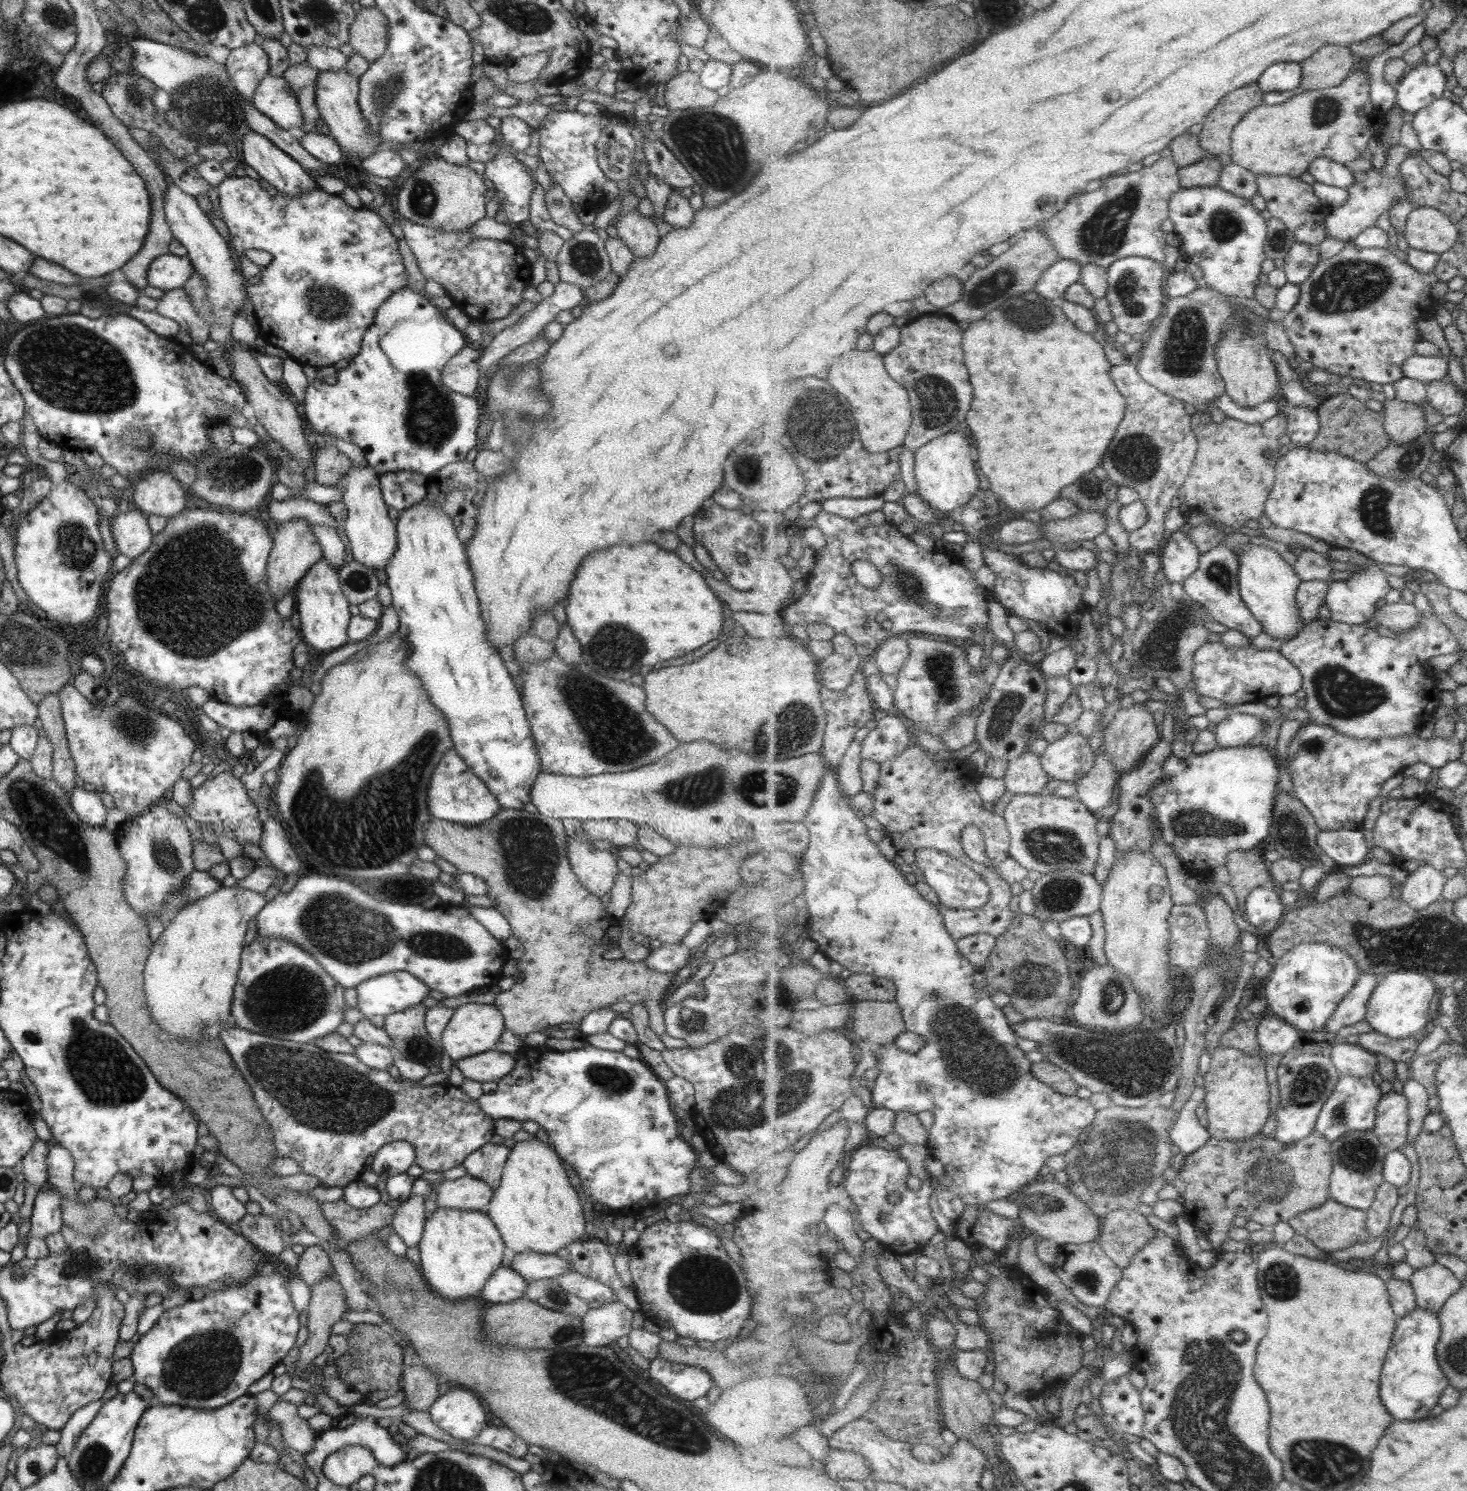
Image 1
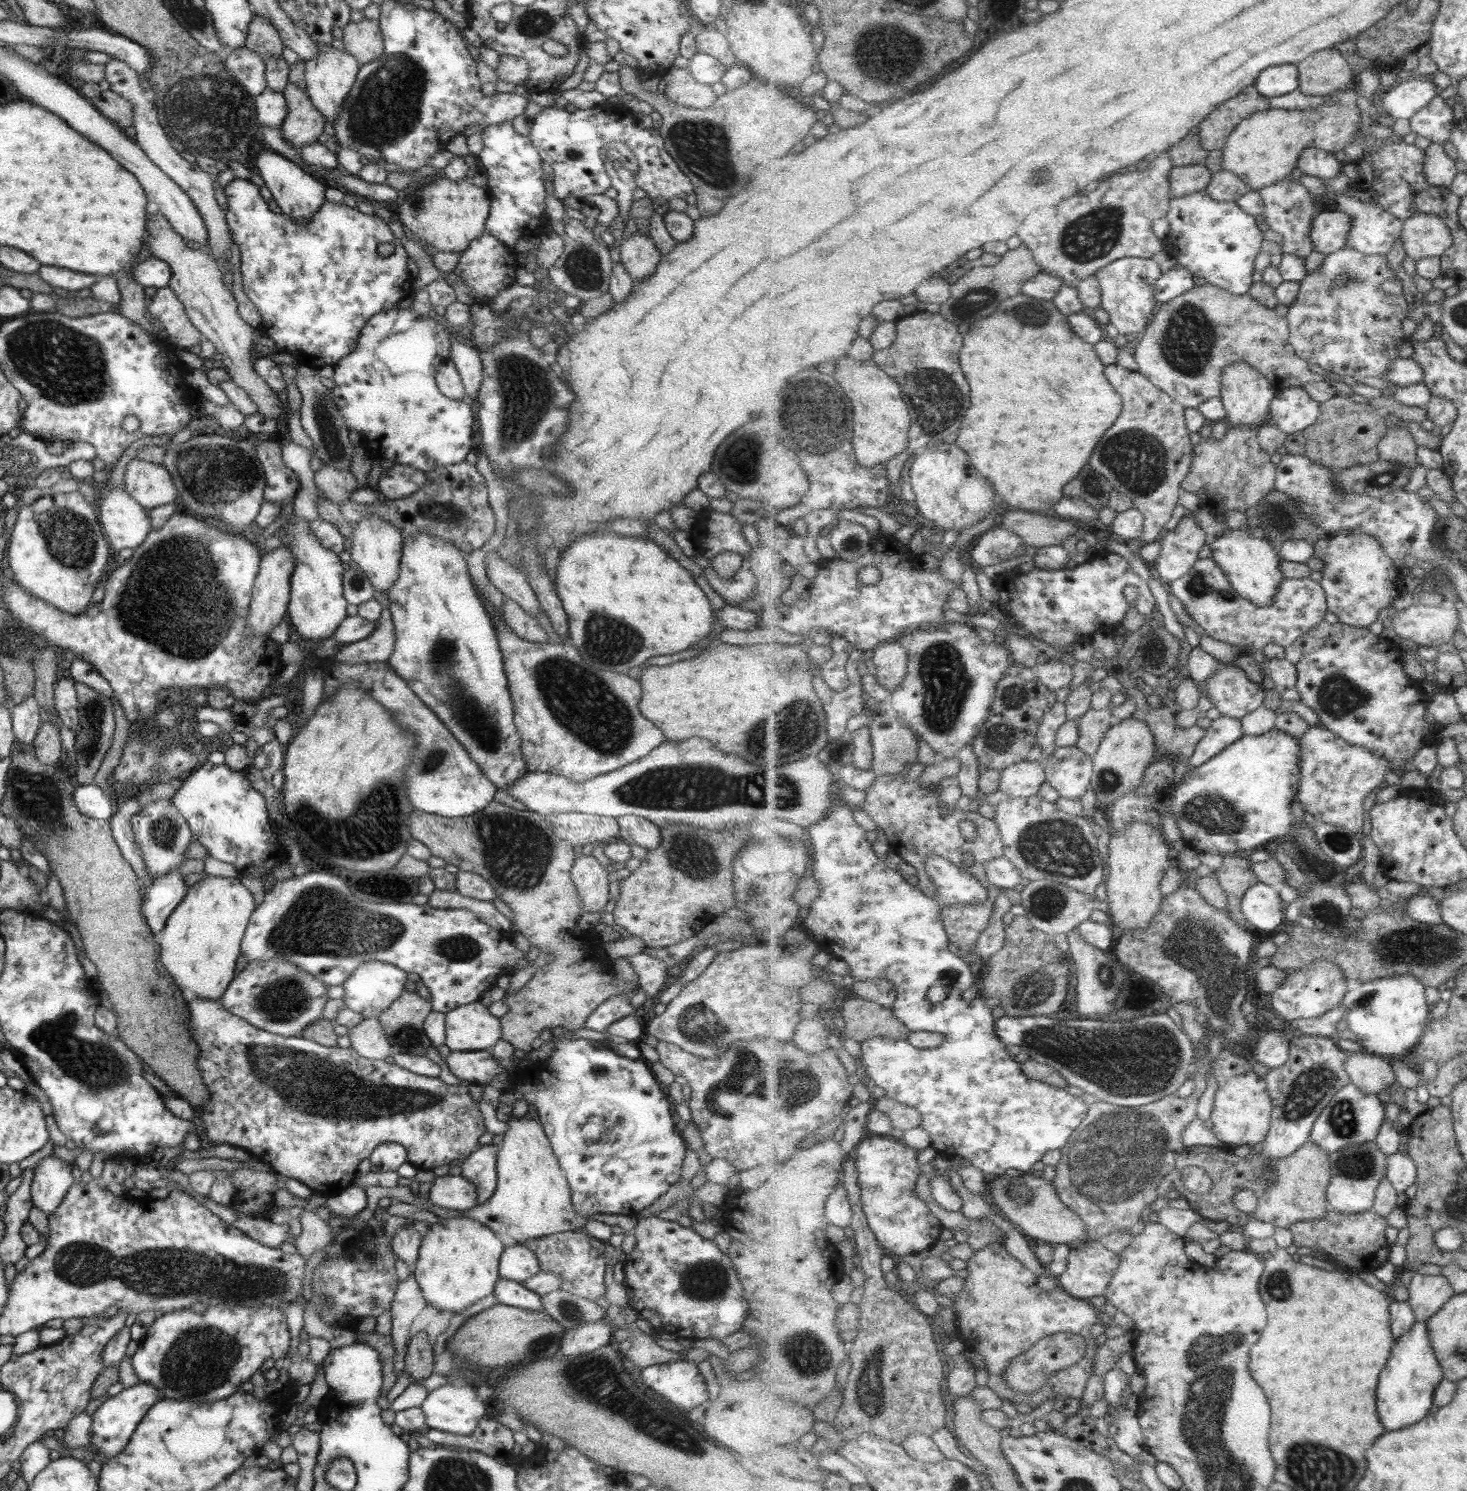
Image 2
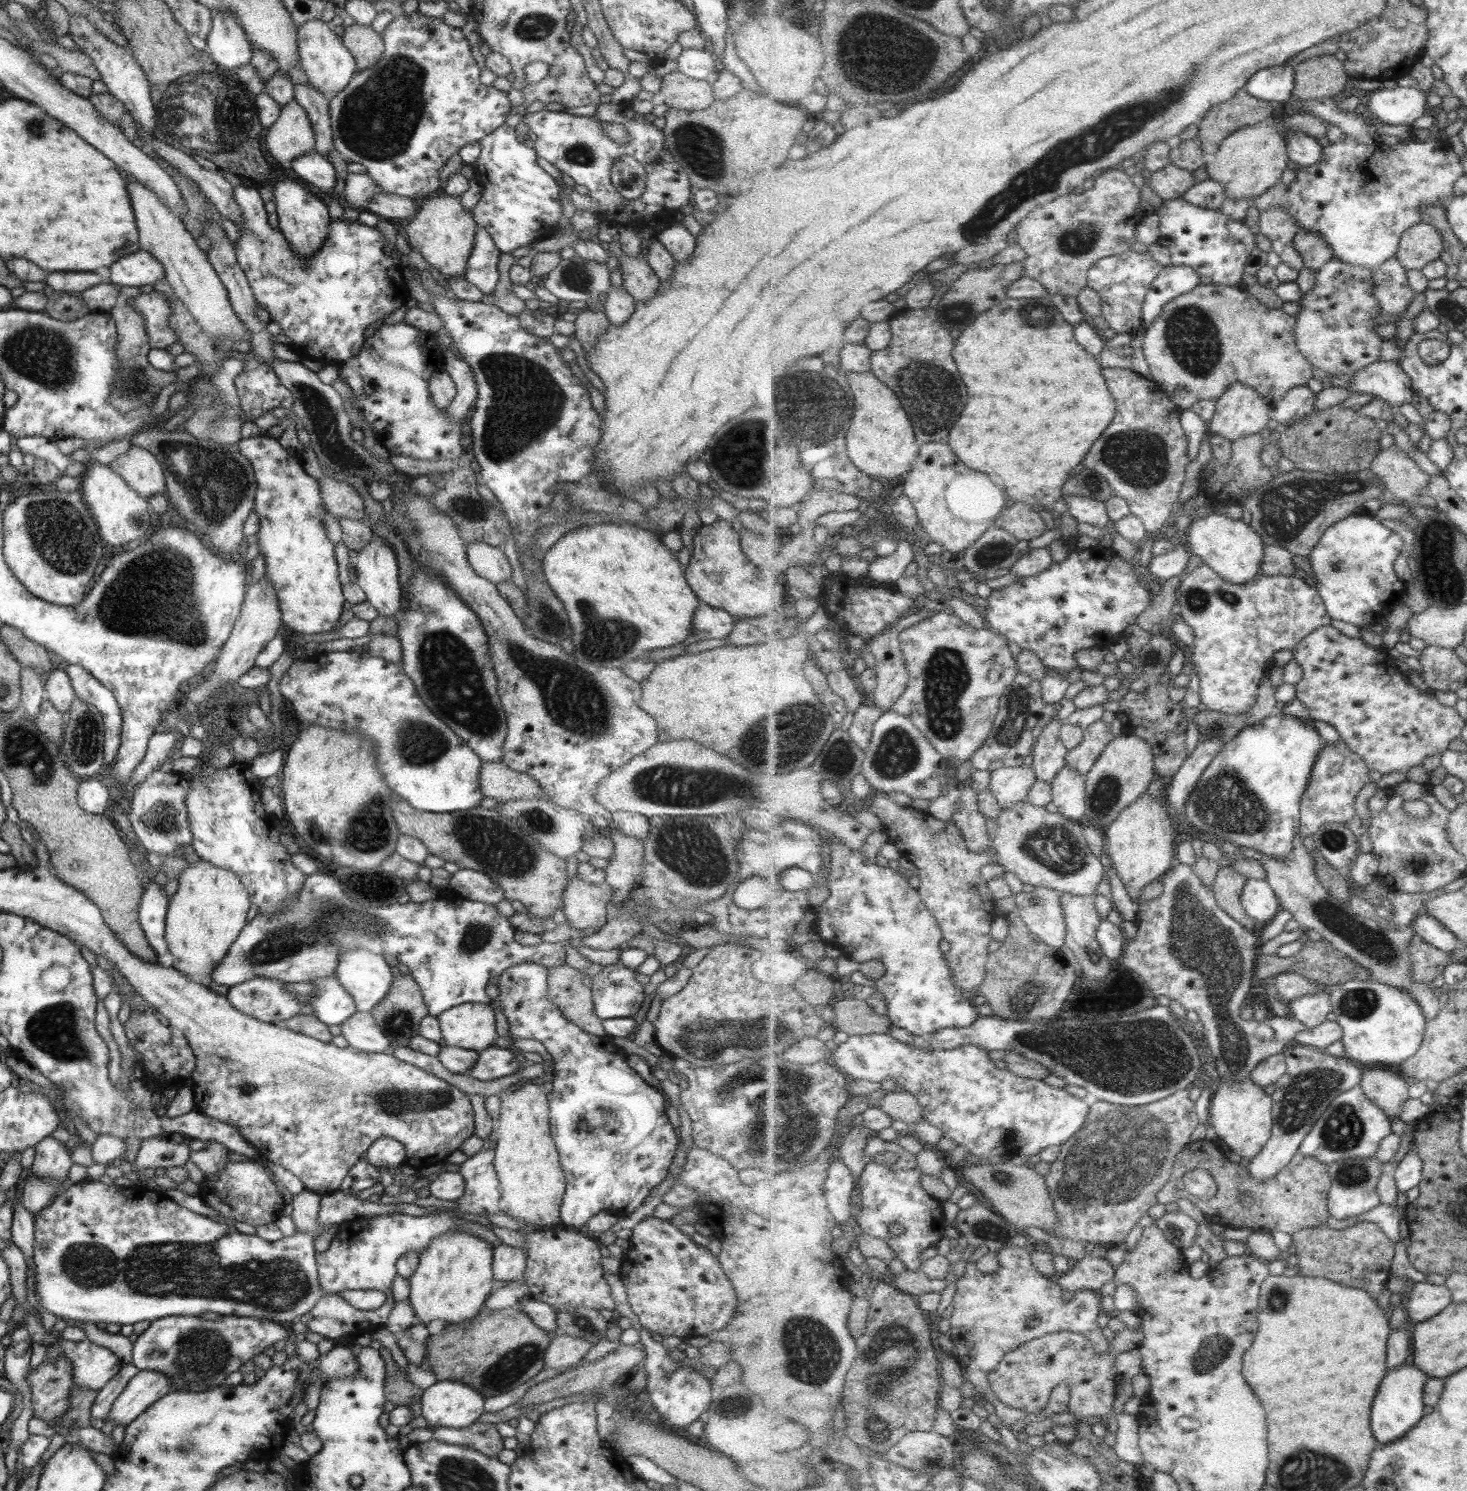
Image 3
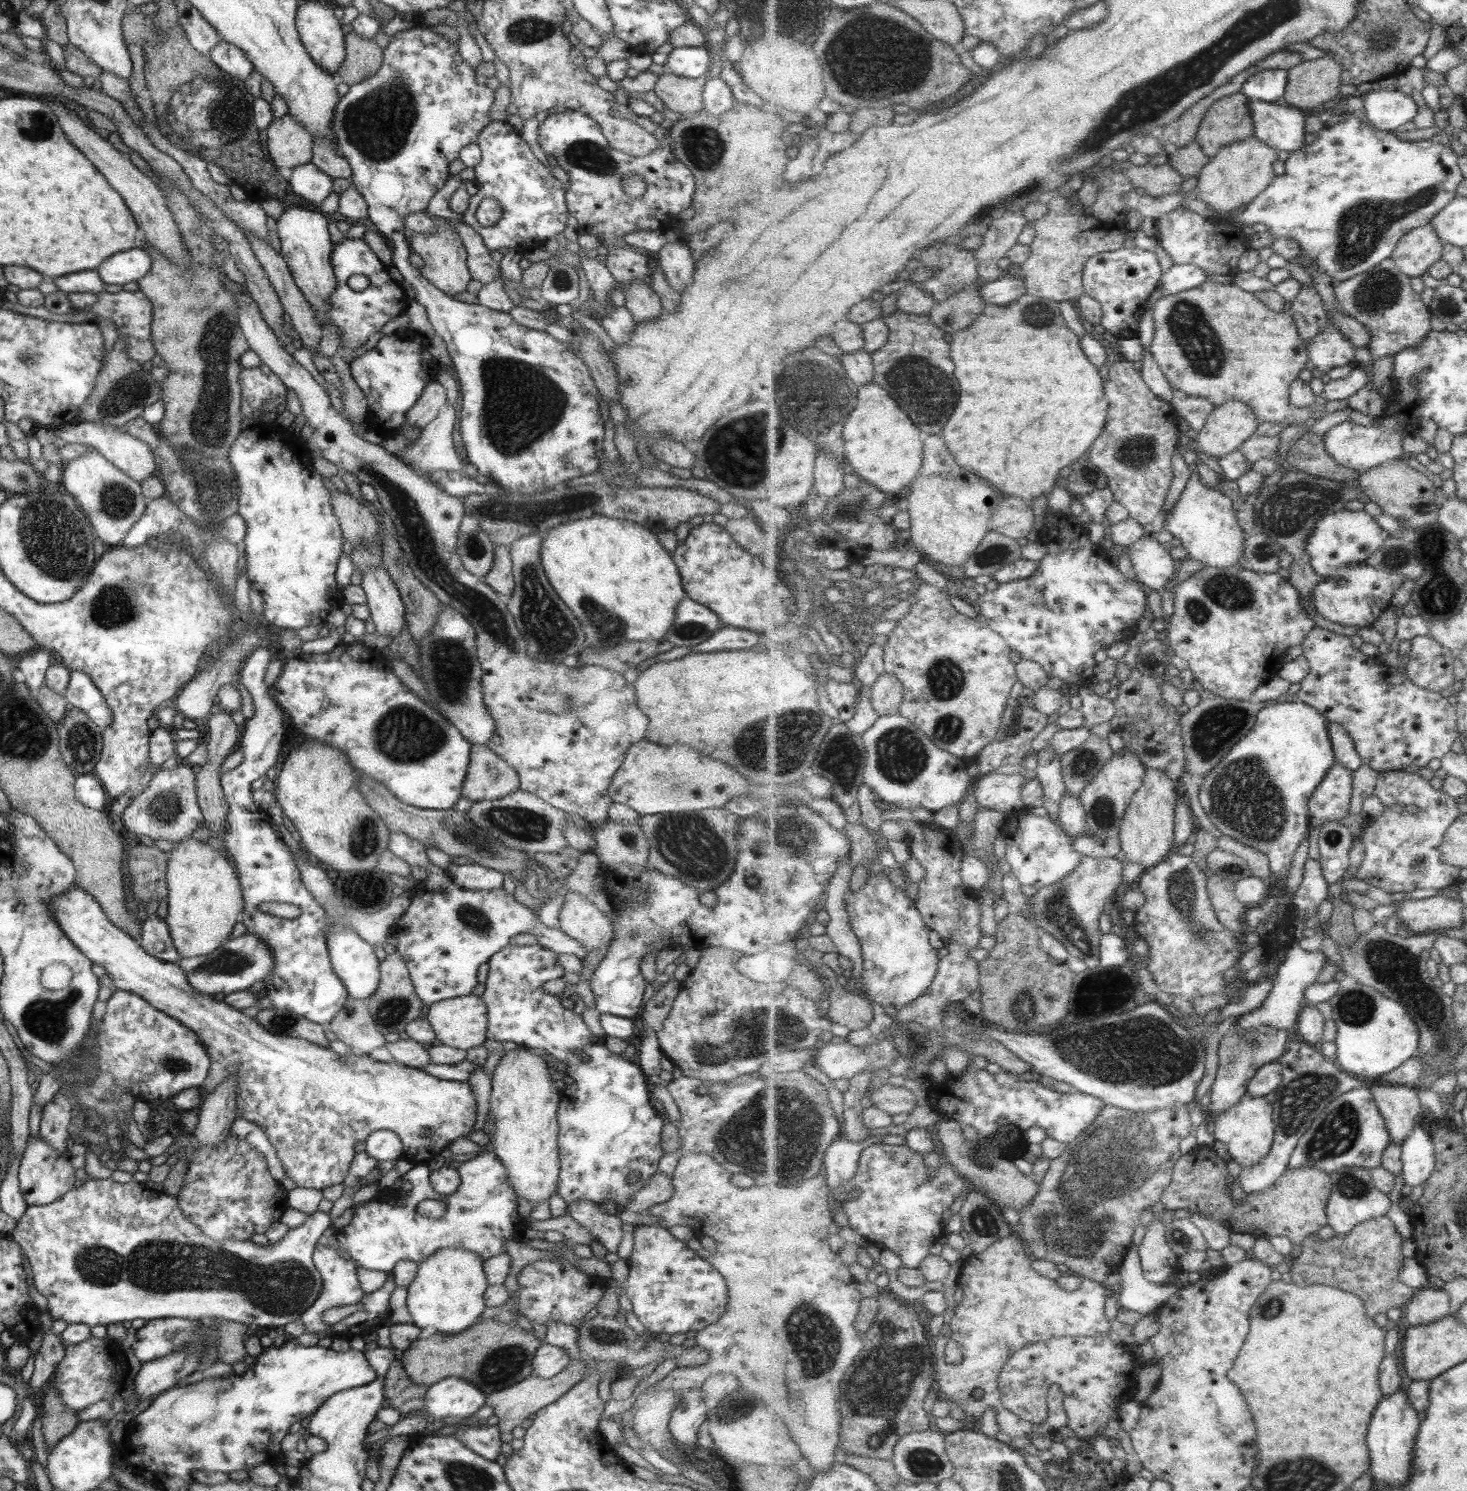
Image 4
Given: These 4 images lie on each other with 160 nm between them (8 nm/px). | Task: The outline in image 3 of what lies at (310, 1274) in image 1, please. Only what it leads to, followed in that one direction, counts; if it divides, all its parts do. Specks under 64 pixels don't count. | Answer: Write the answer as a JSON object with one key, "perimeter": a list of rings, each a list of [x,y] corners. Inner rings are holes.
{"perimeter":[[[307,1190],[299,1192],[299,1195],[291,1198],[289,1205],[291,1205],[293,1212],[291,1212],[290,1217],[299,1234],[317,1236],[326,1230],[326,1228],[320,1228],[316,1223],[320,1210],[320,1198],[321,1196]]]}

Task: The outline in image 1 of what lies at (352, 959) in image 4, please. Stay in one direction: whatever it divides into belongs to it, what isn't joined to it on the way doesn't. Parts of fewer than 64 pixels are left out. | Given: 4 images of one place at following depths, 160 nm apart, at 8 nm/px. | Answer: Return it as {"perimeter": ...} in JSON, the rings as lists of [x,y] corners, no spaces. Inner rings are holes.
{"perimeter":[[[387,971],[354,986],[355,1007],[365,1019],[385,1016],[421,1003],[429,988],[405,971]]]}

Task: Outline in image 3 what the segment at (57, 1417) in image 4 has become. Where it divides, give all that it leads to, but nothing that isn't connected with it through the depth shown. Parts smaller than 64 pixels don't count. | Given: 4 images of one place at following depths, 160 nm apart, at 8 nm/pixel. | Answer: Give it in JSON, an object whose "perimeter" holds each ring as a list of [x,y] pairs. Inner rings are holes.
{"perimeter":[[[71,1385],[66,1396],[67,1410],[65,1410],[65,1414],[49,1424],[66,1435],[73,1434],[79,1428],[90,1426],[89,1410],[95,1395],[95,1390]]]}

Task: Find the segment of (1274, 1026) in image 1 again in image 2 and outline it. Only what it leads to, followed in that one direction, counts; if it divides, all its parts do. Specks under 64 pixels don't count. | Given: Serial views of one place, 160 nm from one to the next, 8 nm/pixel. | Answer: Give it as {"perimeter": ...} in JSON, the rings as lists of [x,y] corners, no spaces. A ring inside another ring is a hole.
{"perimeter":[[[1269,1029],[1261,1032],[1252,1056],[1269,1070],[1281,1068],[1289,1060],[1291,1046],[1291,1039],[1285,1034],[1285,1030]]]}

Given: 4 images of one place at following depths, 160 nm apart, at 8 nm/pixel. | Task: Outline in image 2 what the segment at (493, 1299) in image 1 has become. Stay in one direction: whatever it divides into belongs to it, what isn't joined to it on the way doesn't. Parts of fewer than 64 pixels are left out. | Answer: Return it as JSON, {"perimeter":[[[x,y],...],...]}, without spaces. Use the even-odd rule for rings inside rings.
{"perimeter":[[[497,1280],[494,1293],[497,1303],[523,1310],[540,1310],[542,1308],[540,1295],[511,1280]]]}

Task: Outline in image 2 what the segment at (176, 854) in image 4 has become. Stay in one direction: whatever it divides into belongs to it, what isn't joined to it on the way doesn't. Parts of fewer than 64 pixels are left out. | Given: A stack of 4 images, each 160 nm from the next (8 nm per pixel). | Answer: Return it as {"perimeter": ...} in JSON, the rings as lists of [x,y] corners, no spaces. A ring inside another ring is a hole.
{"perimeter":[[[204,873],[196,883],[186,888],[183,898],[166,918],[165,926],[156,939],[159,944],[158,960],[181,994],[219,1001],[221,993],[240,967],[240,940],[253,909],[251,893],[241,885],[237,877]]]}

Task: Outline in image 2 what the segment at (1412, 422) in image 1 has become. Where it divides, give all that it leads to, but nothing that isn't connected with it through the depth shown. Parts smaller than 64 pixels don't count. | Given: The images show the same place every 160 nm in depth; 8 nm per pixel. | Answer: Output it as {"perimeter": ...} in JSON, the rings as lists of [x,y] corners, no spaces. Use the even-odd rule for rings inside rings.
{"perimeter":[[[1391,426],[1383,435],[1379,444],[1380,459],[1383,461],[1398,462],[1409,468],[1417,468],[1417,444],[1411,432],[1404,427]]]}

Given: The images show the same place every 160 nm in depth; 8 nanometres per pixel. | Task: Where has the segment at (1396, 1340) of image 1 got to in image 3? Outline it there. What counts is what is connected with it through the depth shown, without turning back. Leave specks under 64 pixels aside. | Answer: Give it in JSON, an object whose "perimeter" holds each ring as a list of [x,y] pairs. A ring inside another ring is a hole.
{"perimeter":[[[1413,1361],[1412,1365],[1392,1368],[1385,1375],[1381,1388],[1377,1392],[1373,1404],[1372,1428],[1380,1445],[1391,1444],[1407,1436],[1408,1432],[1417,1425],[1428,1413],[1429,1408],[1424,1401],[1425,1385],[1431,1378]]]}

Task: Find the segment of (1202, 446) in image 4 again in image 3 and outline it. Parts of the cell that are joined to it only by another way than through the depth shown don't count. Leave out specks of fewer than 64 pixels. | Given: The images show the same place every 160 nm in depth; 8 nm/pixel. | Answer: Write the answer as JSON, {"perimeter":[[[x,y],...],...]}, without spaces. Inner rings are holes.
{"perimeter":[[[1237,382],[1216,401],[1215,416],[1209,421],[1209,437],[1223,436],[1231,441],[1251,434],[1265,433],[1273,408],[1253,387]]]}

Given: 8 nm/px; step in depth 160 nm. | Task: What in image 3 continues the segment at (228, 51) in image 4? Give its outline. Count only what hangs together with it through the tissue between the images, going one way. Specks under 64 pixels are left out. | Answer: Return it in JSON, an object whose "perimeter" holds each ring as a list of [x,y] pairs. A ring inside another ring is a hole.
{"perimeter":[[[228,10],[214,13],[205,51],[217,66],[235,70],[250,64],[252,49],[242,26]]]}

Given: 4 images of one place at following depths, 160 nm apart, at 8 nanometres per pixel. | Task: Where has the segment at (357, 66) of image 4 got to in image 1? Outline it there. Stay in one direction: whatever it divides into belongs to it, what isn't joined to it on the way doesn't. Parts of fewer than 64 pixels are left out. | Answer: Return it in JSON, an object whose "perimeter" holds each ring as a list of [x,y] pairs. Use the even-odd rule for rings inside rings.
{"perimeter":[[[374,6],[359,9],[348,26],[348,43],[368,63],[376,61],[386,47],[386,18]]]}

